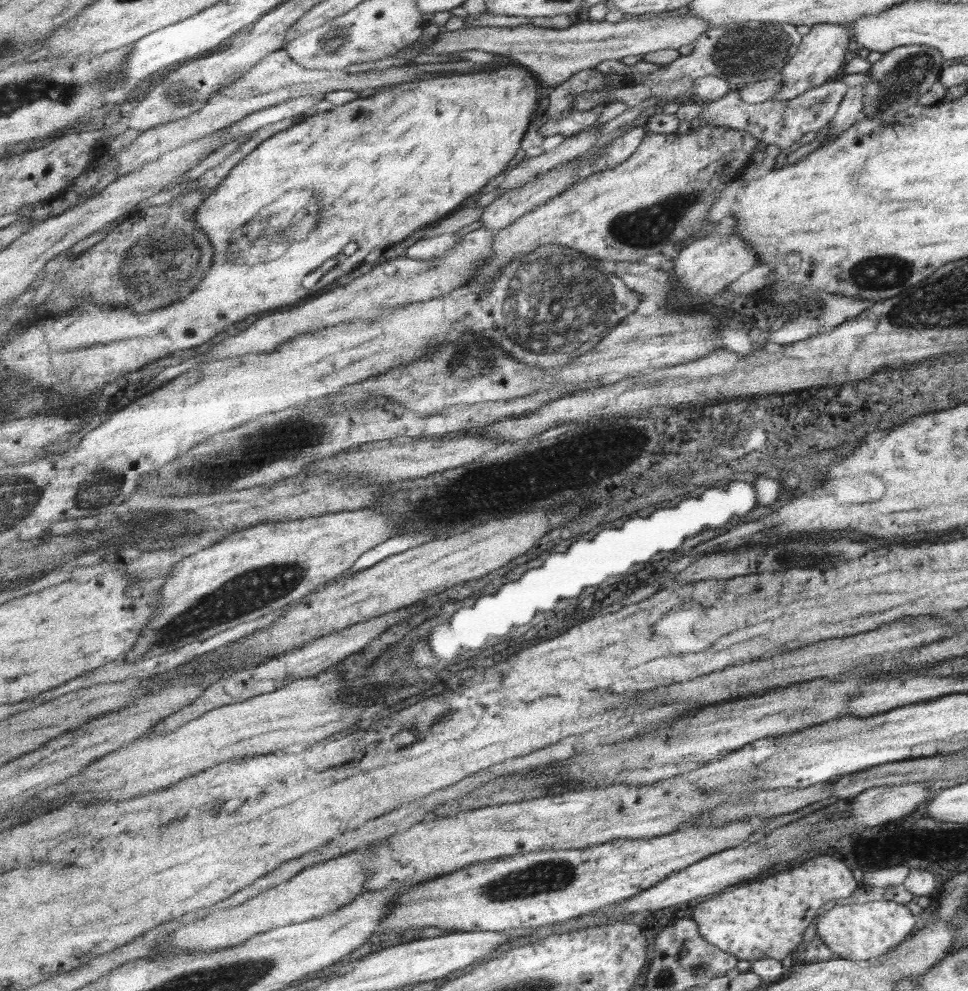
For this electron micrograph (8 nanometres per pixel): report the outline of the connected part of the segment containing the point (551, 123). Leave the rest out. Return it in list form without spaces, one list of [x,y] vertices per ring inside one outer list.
[[[599,104],[588,111],[567,111],[561,117],[551,117],[546,123],[543,123],[538,134],[543,137],[555,136],[555,134],[563,135],[563,137],[571,137],[587,129],[591,124],[597,122],[597,118],[603,114],[604,104]]]

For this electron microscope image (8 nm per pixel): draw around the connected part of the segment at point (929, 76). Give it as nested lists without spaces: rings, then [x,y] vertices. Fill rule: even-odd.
[[[919,44],[895,46],[889,52],[883,52],[881,58],[871,64],[866,72],[871,81],[861,83],[861,117],[875,118],[881,113],[892,115],[917,104],[917,99],[929,90],[940,75],[942,61],[938,50]]]

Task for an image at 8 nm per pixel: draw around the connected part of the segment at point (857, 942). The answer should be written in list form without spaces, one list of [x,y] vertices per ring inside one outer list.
[[[887,900],[833,906],[816,921],[815,935],[821,937],[830,951],[845,960],[869,960],[883,956],[909,937],[916,919],[904,905]]]

